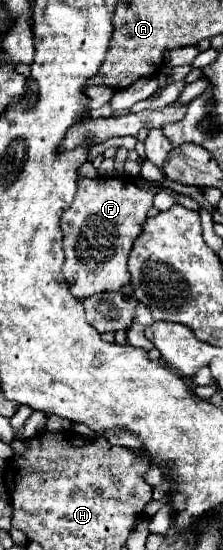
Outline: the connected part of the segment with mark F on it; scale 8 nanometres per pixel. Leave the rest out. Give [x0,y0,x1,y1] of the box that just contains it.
[61,176,153,298]

